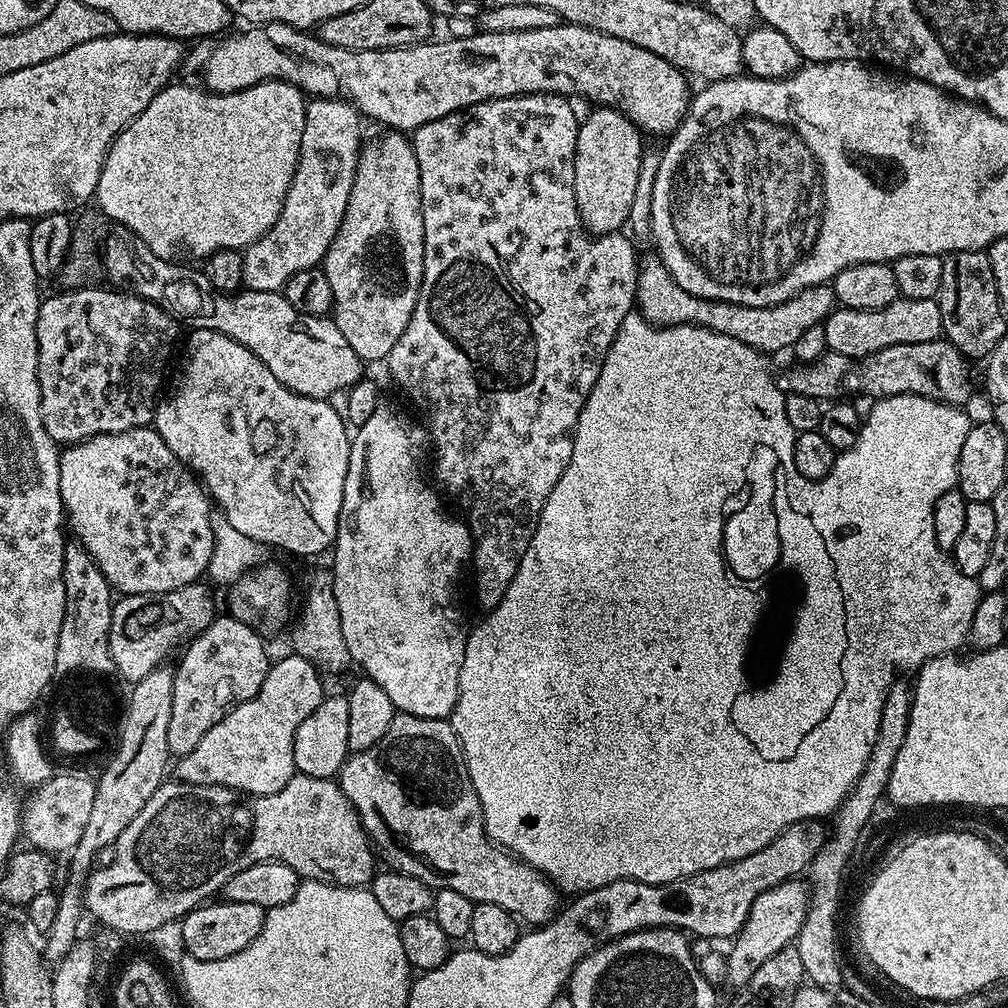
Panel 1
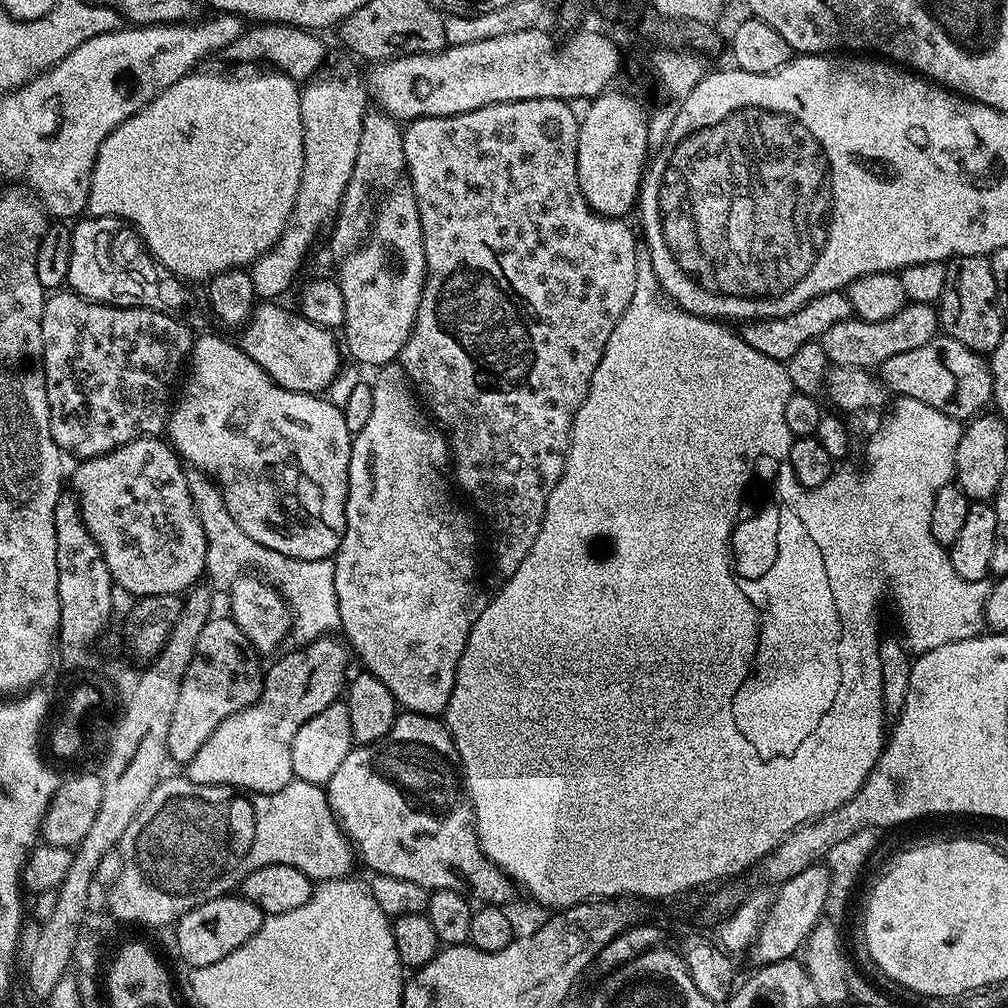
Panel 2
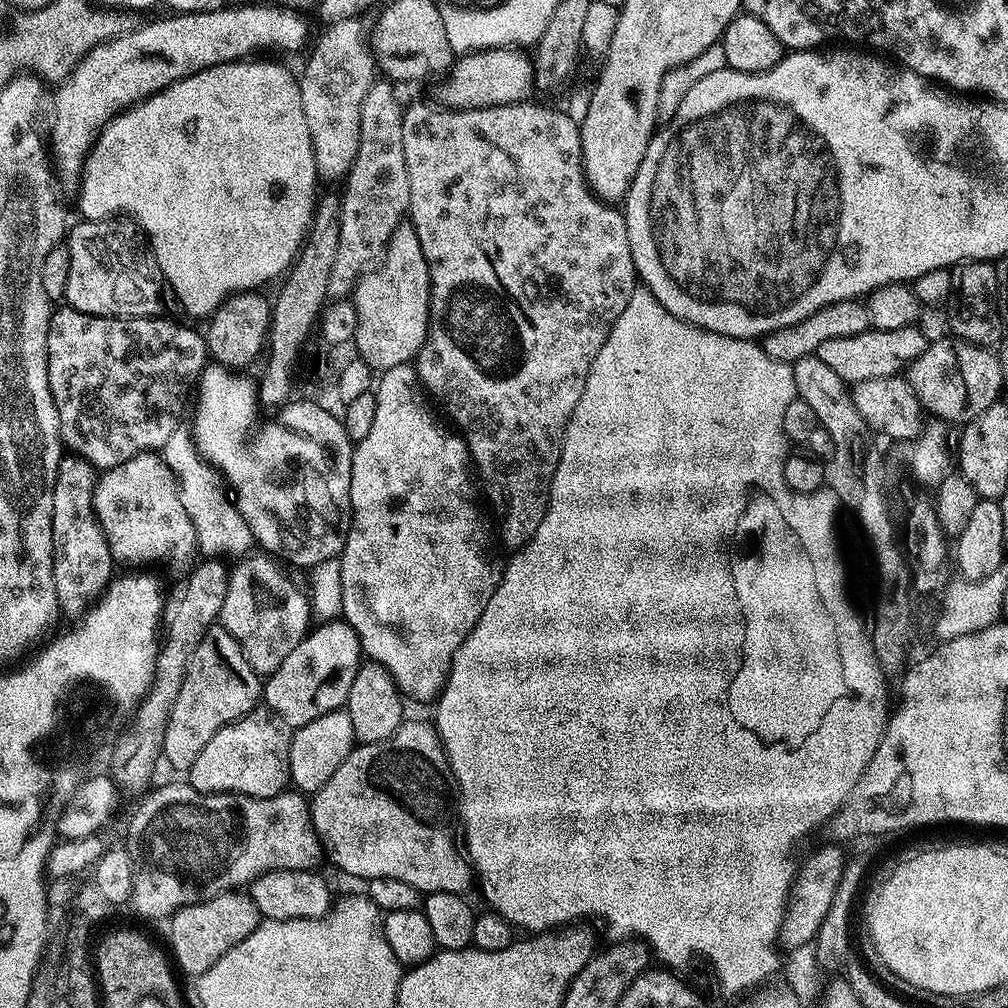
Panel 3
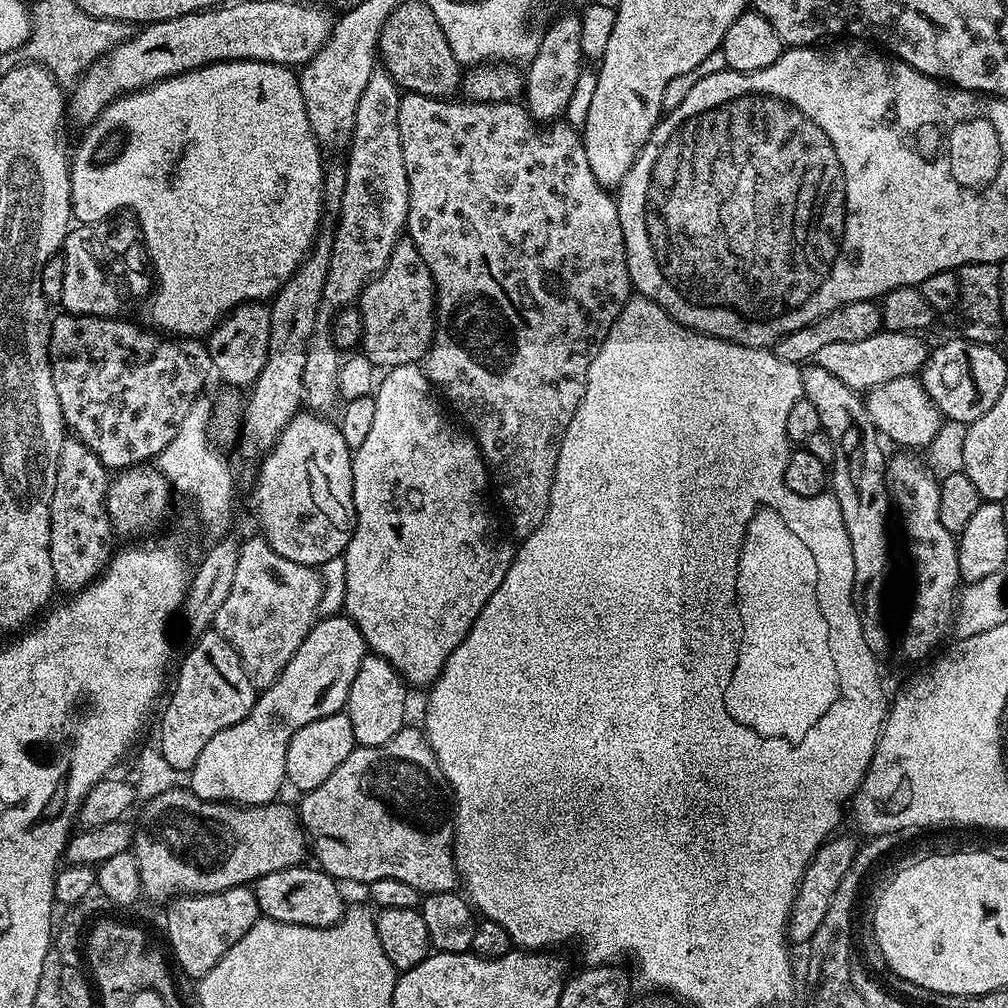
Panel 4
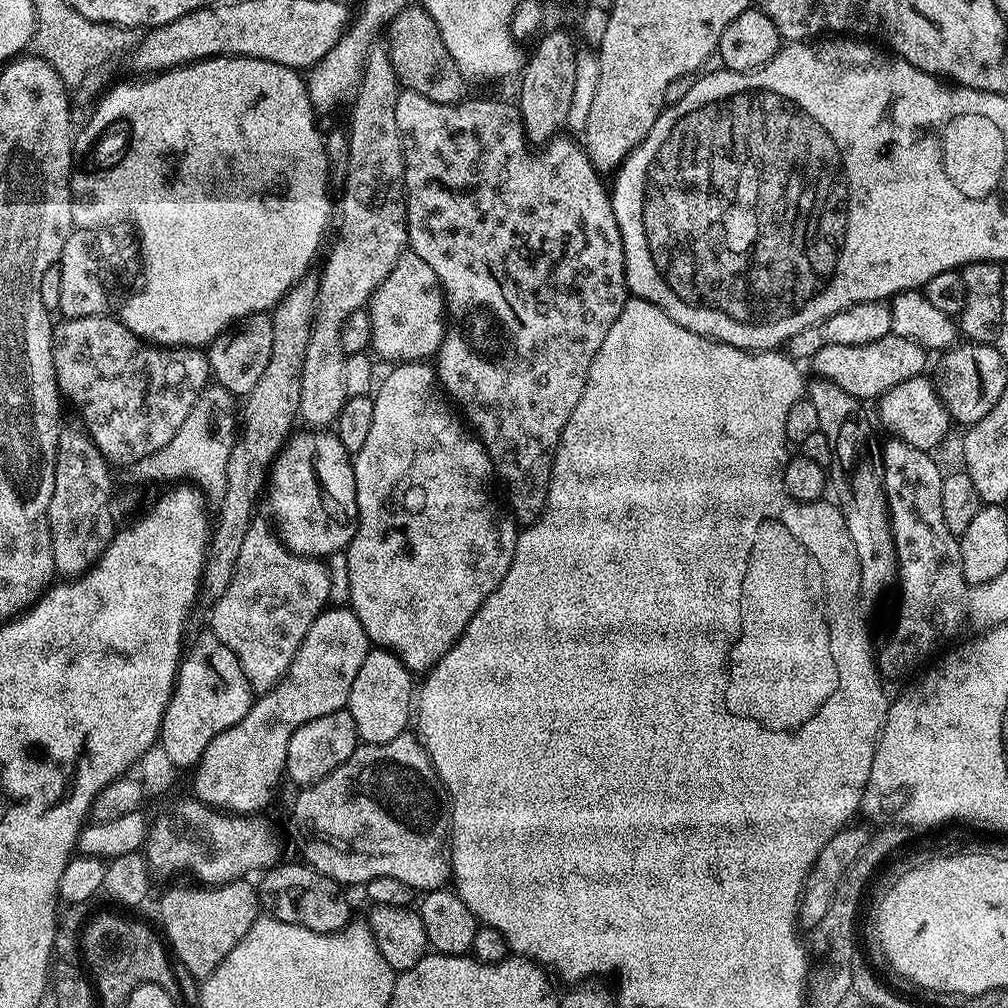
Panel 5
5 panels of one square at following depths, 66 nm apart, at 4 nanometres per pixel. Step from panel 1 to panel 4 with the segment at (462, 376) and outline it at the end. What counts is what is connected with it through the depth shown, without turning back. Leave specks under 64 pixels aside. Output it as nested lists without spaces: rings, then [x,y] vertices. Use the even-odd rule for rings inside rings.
[[[410,92],[401,95],[400,105],[398,106],[398,134],[402,138],[402,158],[406,162],[406,174],[408,175],[408,222],[406,225],[407,239],[415,244],[418,254],[422,254],[422,262],[426,262],[426,266],[432,275],[432,283],[434,285],[434,315],[436,317],[436,333],[432,335],[432,344],[428,347],[428,354],[422,361],[422,367],[425,374],[428,375],[428,381],[438,389],[439,395],[452,403],[452,408],[458,415],[464,419],[463,427],[467,429],[473,440],[476,442],[477,448],[480,450],[480,455],[484,457],[484,463],[488,466],[491,483],[496,488],[496,496],[500,499],[500,504],[504,507],[504,512],[508,515],[508,524],[512,527],[511,535],[516,538],[523,538],[542,522],[542,518],[546,518],[546,510],[550,502],[550,490],[552,489],[552,479],[556,473],[556,463],[558,462],[558,450],[562,438],[566,434],[566,426],[570,426],[570,418],[574,418],[574,410],[578,410],[578,402],[582,402],[582,394],[586,394],[586,378],[590,374],[590,362],[594,362],[594,354],[598,354],[598,350],[602,346],[602,342],[606,338],[606,334],[610,334],[610,326],[614,326],[614,322],[618,318],[618,314],[622,314],[629,307],[628,295],[633,295],[634,289],[632,279],[628,273],[628,259],[626,258],[626,250],[624,249],[624,235],[622,234],[622,226],[620,225],[620,211],[616,209],[616,200],[613,199],[605,188],[594,178],[594,174],[590,170],[590,162],[586,162],[586,150],[581,133],[573,128],[567,122],[552,122],[539,132],[537,121],[532,119],[532,115],[528,113],[527,107],[520,102],[505,102],[503,104],[478,104],[475,102],[463,102],[464,104],[448,104],[447,99],[433,98],[431,96],[423,96],[417,92]]]

